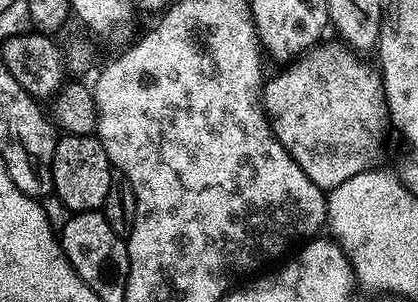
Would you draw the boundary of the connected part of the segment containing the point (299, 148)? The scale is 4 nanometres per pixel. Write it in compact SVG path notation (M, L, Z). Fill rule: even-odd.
M326 44L287 64L283 73L269 78L260 90L262 111L275 139L323 191L340 187L344 179L371 168L382 132L388 129L379 70L357 61L345 44Z

